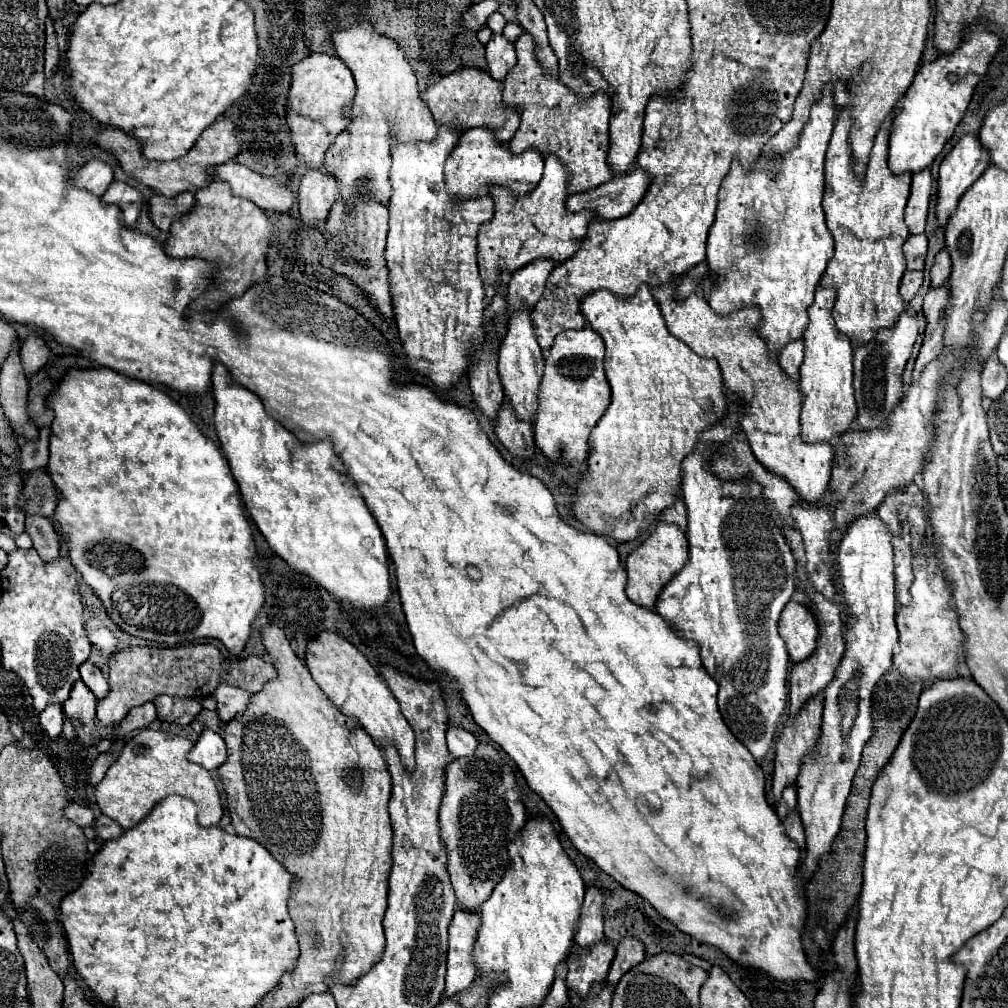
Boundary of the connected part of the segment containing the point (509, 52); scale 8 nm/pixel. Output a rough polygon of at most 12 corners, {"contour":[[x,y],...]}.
{"contour":[[502,33],[486,45],[490,75],[504,81],[516,63],[514,45]]}

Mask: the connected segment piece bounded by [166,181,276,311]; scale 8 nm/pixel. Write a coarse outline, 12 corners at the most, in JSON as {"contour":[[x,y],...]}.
{"contour":[[226,181],[176,219],[172,257],[202,257],[220,285],[190,307],[218,309],[268,271],[266,211]]}

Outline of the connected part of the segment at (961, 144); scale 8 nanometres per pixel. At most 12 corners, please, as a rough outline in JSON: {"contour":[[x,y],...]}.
{"contour":[[968,133],[940,163],[938,221],[946,225],[962,193],[990,165]]}

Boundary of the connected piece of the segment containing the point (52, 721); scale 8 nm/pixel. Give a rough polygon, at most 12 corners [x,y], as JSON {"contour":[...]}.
{"contour":[[60,703],[40,713],[40,727],[48,737],[58,737],[64,725]]}

